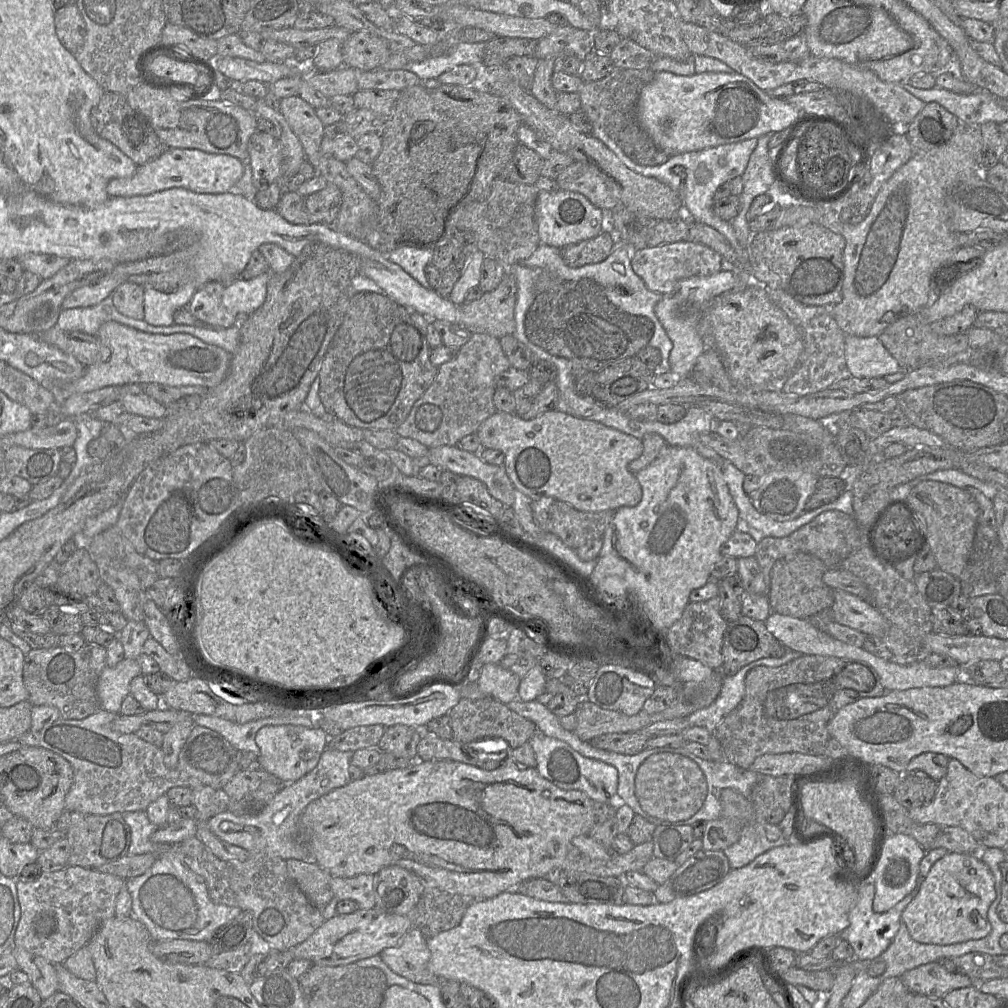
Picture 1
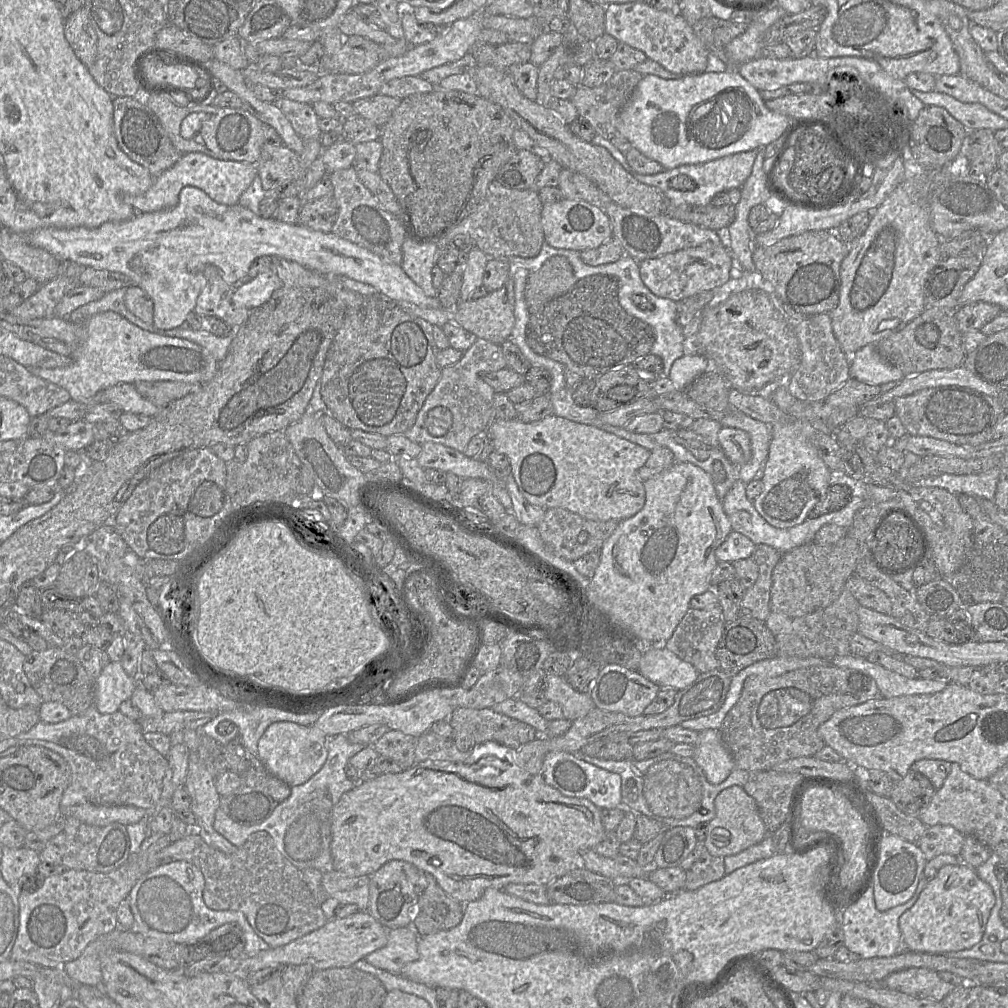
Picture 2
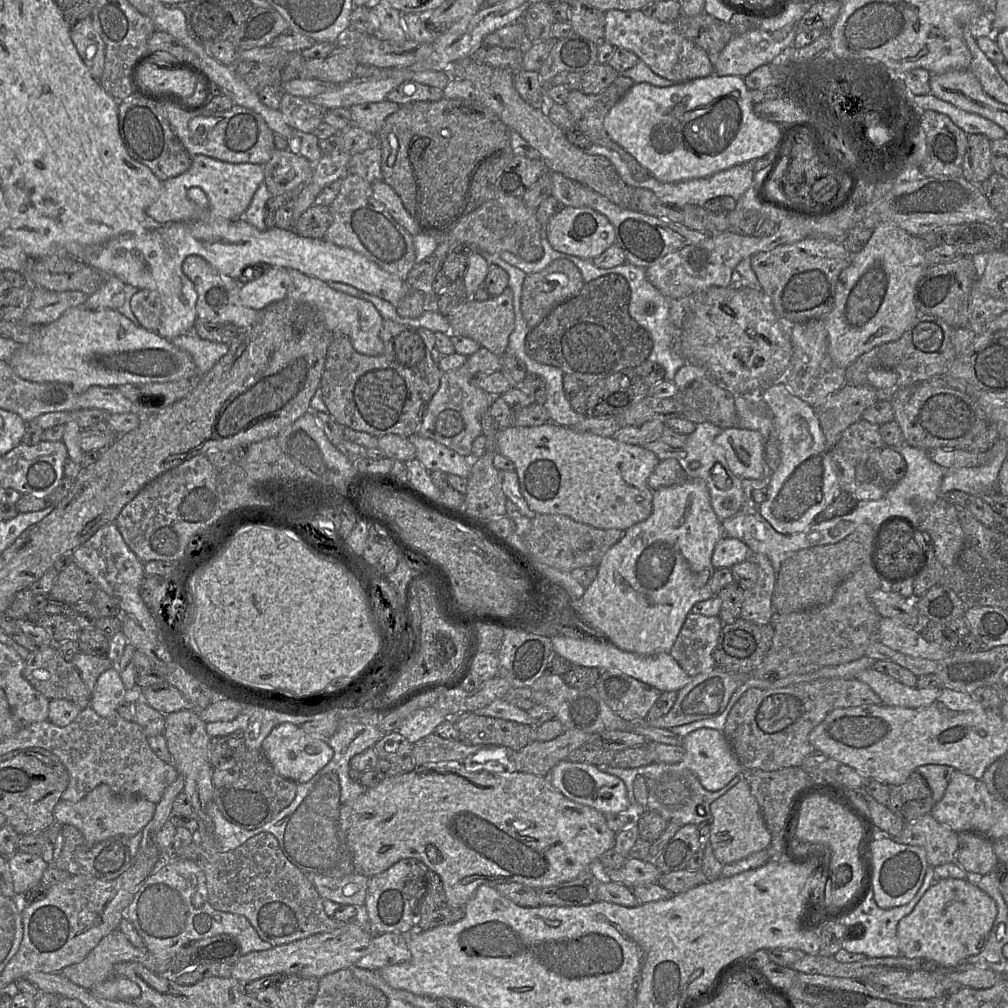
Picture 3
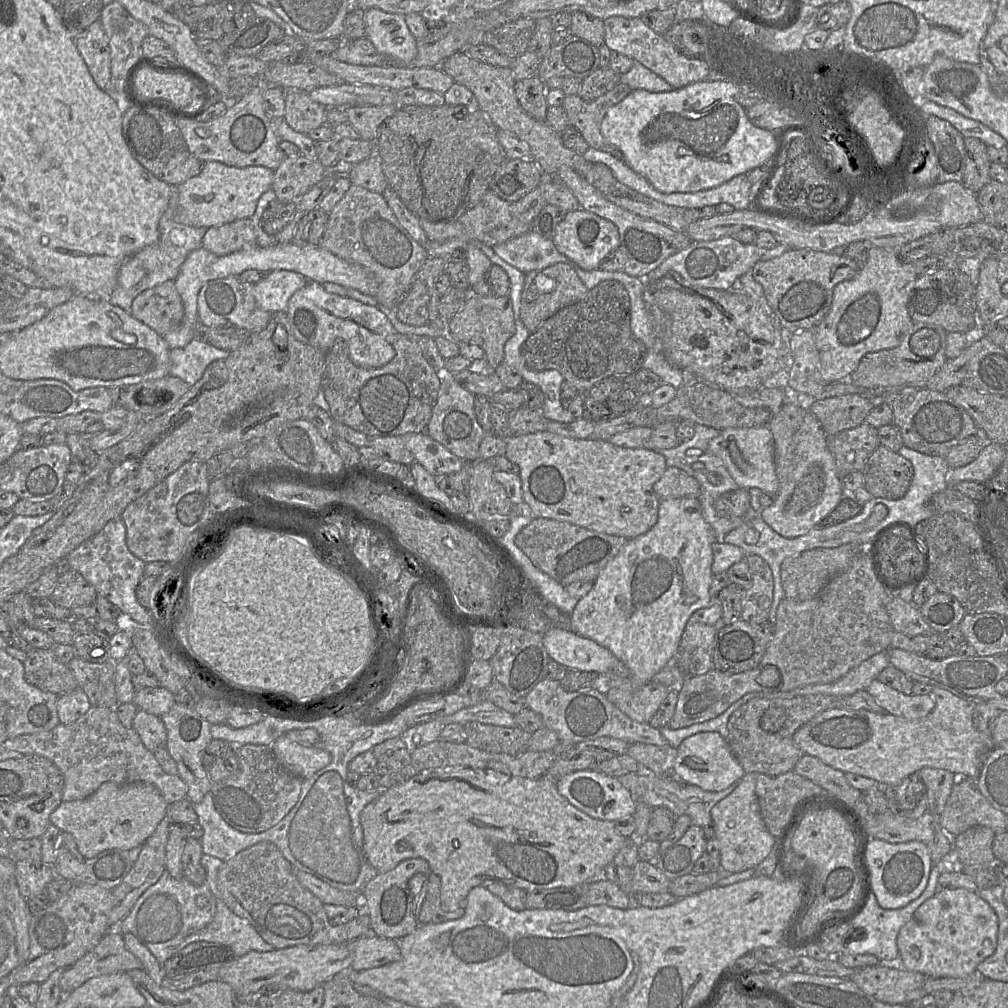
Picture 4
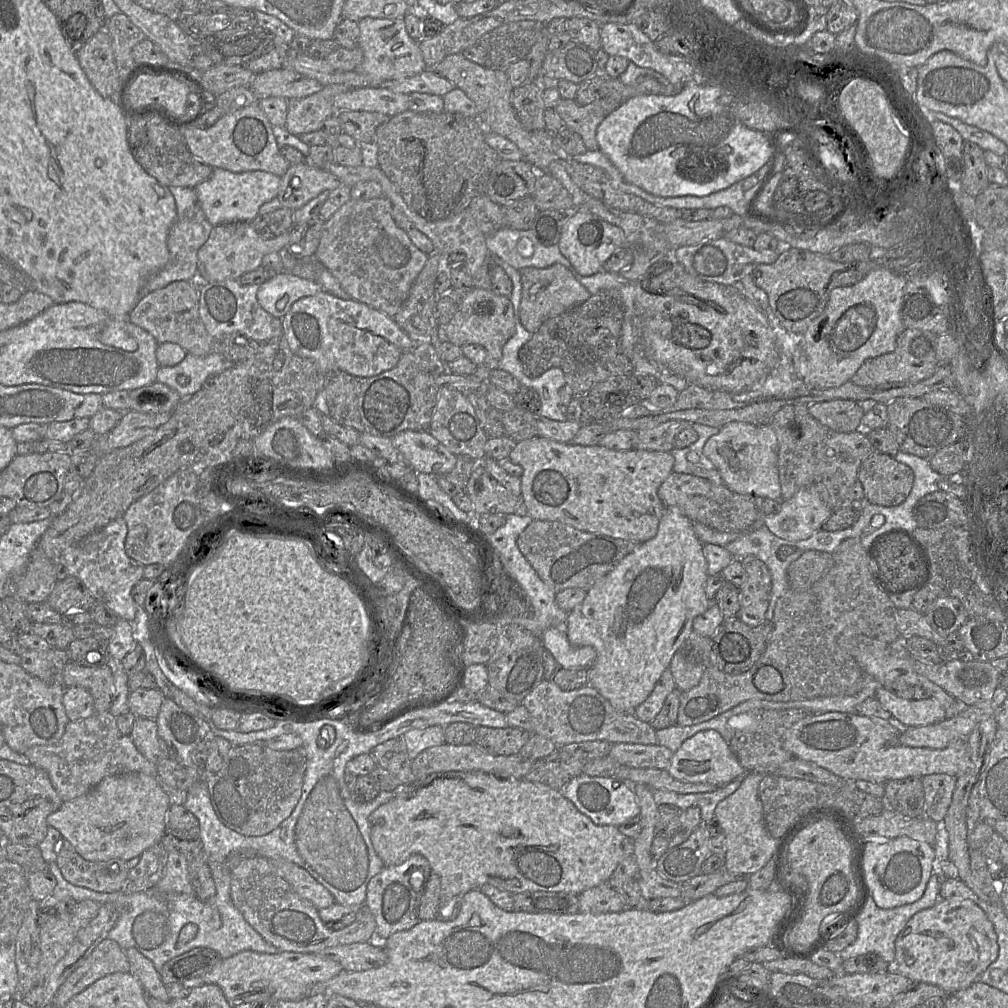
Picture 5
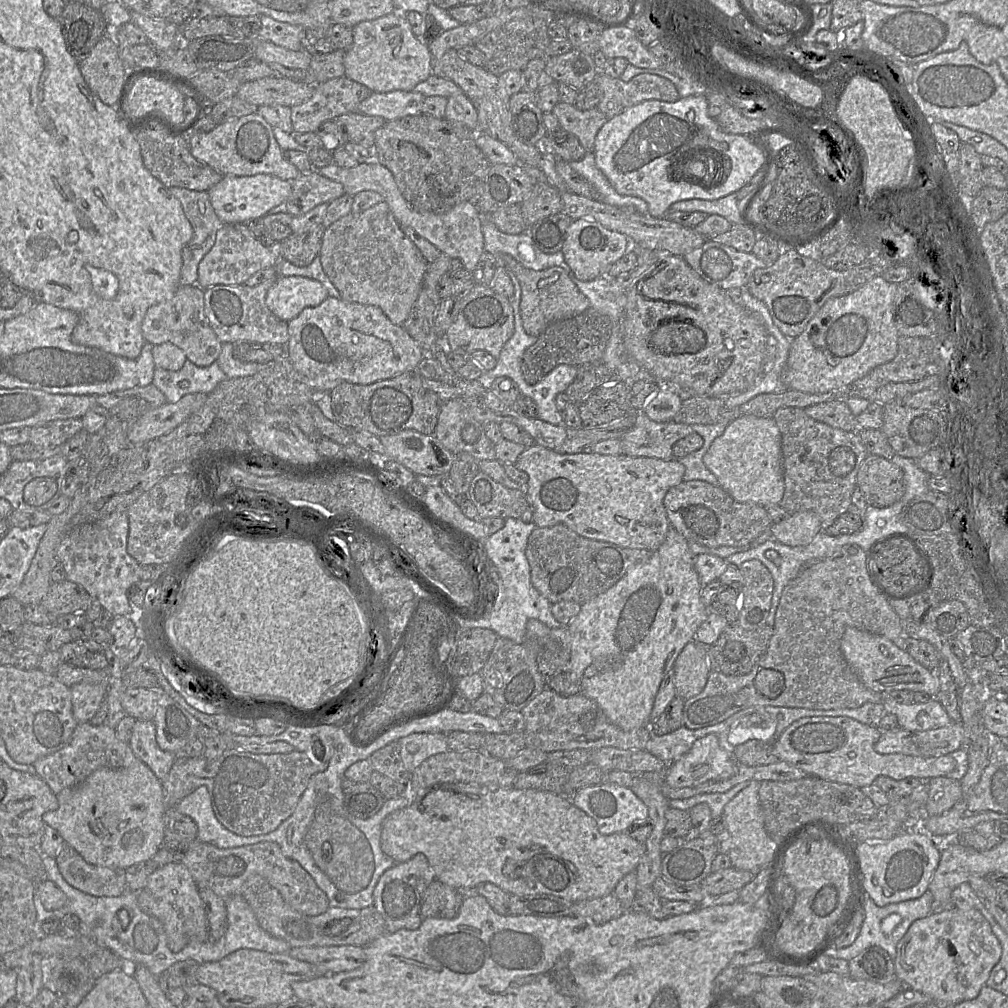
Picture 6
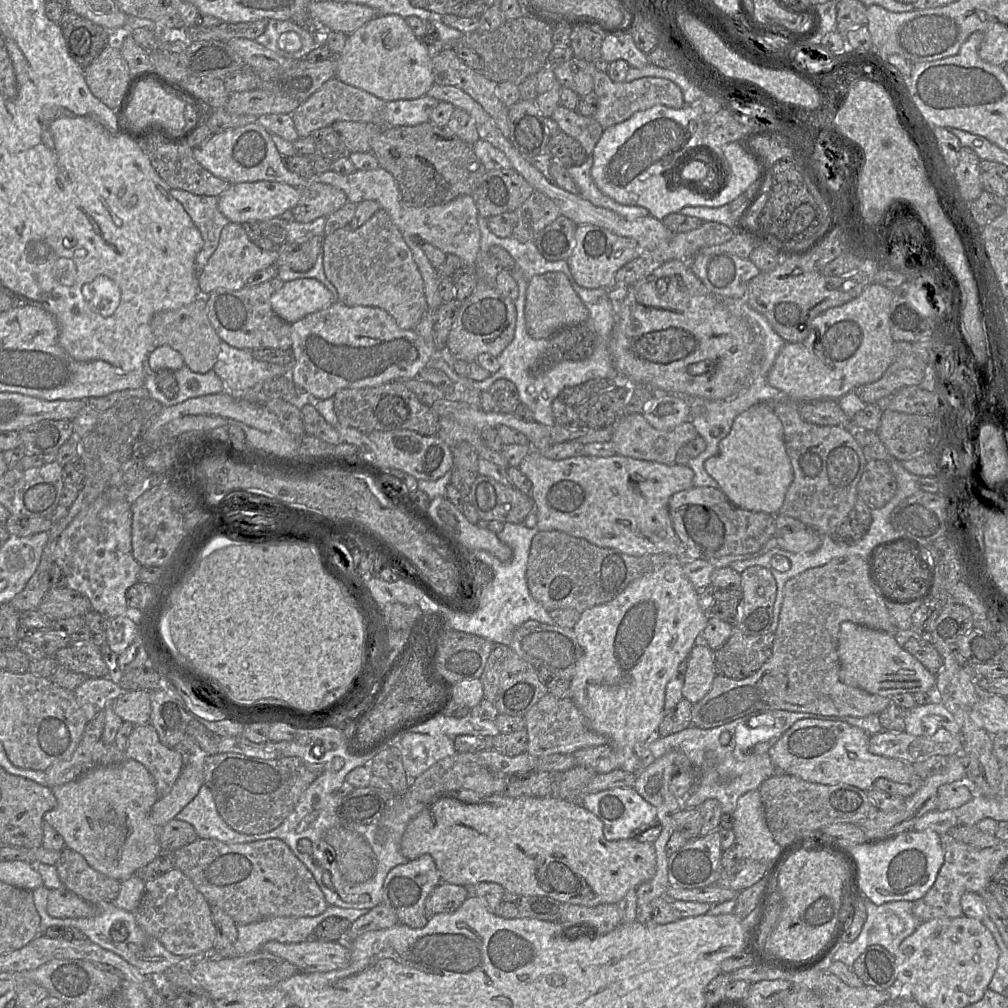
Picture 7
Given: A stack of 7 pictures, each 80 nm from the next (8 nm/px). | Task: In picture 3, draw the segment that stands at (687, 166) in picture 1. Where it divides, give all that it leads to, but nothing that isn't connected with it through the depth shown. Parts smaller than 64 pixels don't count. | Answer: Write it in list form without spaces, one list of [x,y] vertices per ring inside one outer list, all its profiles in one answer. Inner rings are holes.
[[[592,144],[584,151],[589,155],[599,155],[607,158],[612,163],[618,175],[626,185],[634,188],[650,190],[659,199],[674,205],[688,204],[704,206],[707,201],[713,198],[721,198],[723,196],[730,196],[737,201],[753,184],[754,172],[752,170],[752,162],[735,165],[707,178],[692,179],[678,183],[662,183],[650,175],[646,179],[636,179],[621,157],[616,152],[613,152],[605,147]]]

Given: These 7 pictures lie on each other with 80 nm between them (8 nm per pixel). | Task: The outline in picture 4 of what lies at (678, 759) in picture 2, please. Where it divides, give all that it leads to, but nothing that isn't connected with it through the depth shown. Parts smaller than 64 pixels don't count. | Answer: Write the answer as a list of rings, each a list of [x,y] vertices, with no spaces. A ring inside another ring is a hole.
[[[642,768],[637,772],[622,775],[618,779],[628,789],[635,802],[643,802],[652,808],[665,807],[675,817],[688,815],[691,818],[692,825],[700,827],[712,824],[712,807],[728,796],[739,785],[739,781],[735,781],[722,791],[705,791],[696,785],[680,782],[672,777],[672,775],[657,776],[648,768]]]

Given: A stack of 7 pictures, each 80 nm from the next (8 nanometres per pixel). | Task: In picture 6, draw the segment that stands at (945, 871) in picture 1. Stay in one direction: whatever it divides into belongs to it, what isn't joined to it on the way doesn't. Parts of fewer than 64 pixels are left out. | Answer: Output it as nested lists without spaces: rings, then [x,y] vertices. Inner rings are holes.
[[[954,907],[932,912],[911,924],[897,944],[895,973],[904,988],[917,990],[928,995],[932,1002],[949,1006],[975,999],[1001,955],[1002,946],[982,913]]]

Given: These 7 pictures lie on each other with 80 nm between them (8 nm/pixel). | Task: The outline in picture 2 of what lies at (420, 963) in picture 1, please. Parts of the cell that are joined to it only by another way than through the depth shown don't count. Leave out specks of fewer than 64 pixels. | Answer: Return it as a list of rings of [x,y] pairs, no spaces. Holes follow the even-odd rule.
[[[413,926],[391,930],[387,944],[364,959],[376,968],[401,976],[403,967],[419,958],[418,939]]]

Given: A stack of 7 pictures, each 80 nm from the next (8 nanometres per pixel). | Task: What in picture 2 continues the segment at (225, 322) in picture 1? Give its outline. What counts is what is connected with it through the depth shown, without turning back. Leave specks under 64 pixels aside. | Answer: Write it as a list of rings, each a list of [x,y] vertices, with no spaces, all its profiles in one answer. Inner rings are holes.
[[[213,265],[205,266],[203,275],[205,286],[197,298],[194,312],[219,318],[232,328],[243,325],[251,311],[233,305],[234,286],[225,282],[218,268]]]

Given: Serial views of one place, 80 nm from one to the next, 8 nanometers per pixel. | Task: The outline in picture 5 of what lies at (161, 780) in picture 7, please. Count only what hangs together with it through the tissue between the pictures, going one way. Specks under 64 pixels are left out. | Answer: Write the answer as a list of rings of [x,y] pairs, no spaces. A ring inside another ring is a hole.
[[[137,717],[129,734],[137,750],[150,762],[157,765],[163,759],[169,758],[166,744],[159,738],[156,719]]]

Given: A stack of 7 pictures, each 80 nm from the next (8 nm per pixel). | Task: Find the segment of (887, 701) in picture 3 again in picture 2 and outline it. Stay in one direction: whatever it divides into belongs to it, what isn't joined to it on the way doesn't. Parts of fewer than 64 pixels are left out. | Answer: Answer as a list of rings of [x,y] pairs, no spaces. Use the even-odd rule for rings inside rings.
[[[853,654],[836,656],[831,661],[837,667],[857,670],[873,678],[883,698],[933,694],[942,691],[949,684],[944,681],[928,680],[919,677],[910,679],[890,671],[879,664],[871,663],[866,657]]]

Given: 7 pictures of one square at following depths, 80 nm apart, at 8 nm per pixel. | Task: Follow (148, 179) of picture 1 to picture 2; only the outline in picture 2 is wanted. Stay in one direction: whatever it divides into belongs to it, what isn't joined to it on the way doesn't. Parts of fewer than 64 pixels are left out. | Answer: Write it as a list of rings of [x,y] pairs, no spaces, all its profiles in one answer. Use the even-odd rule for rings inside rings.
[[[201,152],[184,153],[168,170],[154,177],[152,186],[142,195],[130,199],[137,213],[153,213],[175,207],[179,194],[186,186],[204,191],[213,201],[226,206],[234,206],[244,191],[258,176],[257,166],[248,162],[219,160]]]

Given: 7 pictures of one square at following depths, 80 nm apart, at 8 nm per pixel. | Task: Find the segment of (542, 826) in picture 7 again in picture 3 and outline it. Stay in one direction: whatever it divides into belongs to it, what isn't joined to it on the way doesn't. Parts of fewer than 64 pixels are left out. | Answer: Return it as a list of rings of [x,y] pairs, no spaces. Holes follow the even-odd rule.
[[[454,762],[428,763],[416,766],[410,772],[385,778],[378,785],[366,788],[364,793],[353,803],[350,827],[346,833],[346,844],[351,852],[355,873],[371,878],[384,872],[399,860],[407,858],[418,860],[440,877],[448,904],[452,907],[465,907],[480,885],[495,886],[500,883],[516,882],[537,890],[571,881],[582,872],[589,870],[593,862],[599,860],[604,852],[615,846],[615,841],[616,833],[608,827],[604,814],[568,799],[550,783],[547,777],[508,771],[503,768],[481,770],[469,764]]]

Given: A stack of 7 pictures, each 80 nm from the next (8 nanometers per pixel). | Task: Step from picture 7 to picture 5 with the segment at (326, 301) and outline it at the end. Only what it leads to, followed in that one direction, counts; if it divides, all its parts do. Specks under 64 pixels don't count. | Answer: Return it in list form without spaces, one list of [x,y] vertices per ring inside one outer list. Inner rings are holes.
[[[288,272],[272,273],[271,277],[259,286],[257,301],[265,311],[282,319],[297,300],[313,296],[321,290],[323,289],[316,281],[303,279]]]

